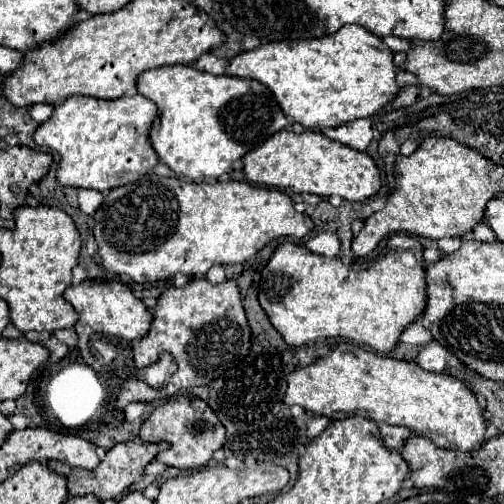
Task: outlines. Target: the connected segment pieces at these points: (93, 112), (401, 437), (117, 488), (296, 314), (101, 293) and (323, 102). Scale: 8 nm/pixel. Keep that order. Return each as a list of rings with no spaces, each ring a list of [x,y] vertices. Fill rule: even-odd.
[[[72,95],[56,105],[52,117],[38,127],[34,141],[62,155],[58,167],[60,185],[108,193],[110,189],[138,181],[160,163],[150,143],[150,127],[156,119],[156,111],[156,103],[144,95],[126,95],[120,99]]]
[[[382,425],[380,427],[380,435],[386,447],[400,451],[404,447],[404,443],[412,437],[412,431],[406,427],[392,427],[392,425]]]
[[[128,441],[128,443],[118,443],[116,447],[112,447],[106,453],[106,457],[100,461],[100,465],[92,471],[86,471],[82,467],[70,467],[70,465],[60,463],[60,461],[50,461],[48,467],[68,479],[70,495],[88,495],[88,493],[92,493],[98,499],[116,499],[144,473],[146,465],[166,447],[168,447],[168,443],[146,445],[146,443],[138,443],[138,441]]]
[[[392,235],[388,239],[388,253],[374,261],[366,269],[358,269],[358,263],[342,263],[338,257],[324,257],[308,251],[296,243],[282,243],[270,257],[266,269],[262,271],[260,305],[268,313],[272,325],[282,333],[290,347],[302,347],[316,339],[342,337],[360,345],[366,345],[380,353],[390,353],[402,331],[414,323],[426,309],[426,271],[424,271],[424,247],[412,235]]]
[[[84,281],[80,285],[70,285],[64,293],[66,301],[78,309],[78,323],[74,325],[78,331],[78,349],[82,353],[82,359],[92,365],[94,355],[90,349],[90,337],[94,333],[104,337],[122,337],[126,341],[142,339],[152,323],[152,313],[146,309],[146,305],[134,297],[134,293],[120,281]]]
[[[346,25],[338,33],[322,39],[274,41],[252,51],[242,51],[230,61],[228,75],[258,79],[260,83],[268,85],[268,89],[274,93],[278,105],[282,105],[290,121],[296,121],[302,127],[316,131],[328,127],[334,129],[354,119],[372,117],[376,111],[386,107],[400,93],[400,87],[396,83],[398,69],[394,65],[394,51],[380,37],[358,25]]]

